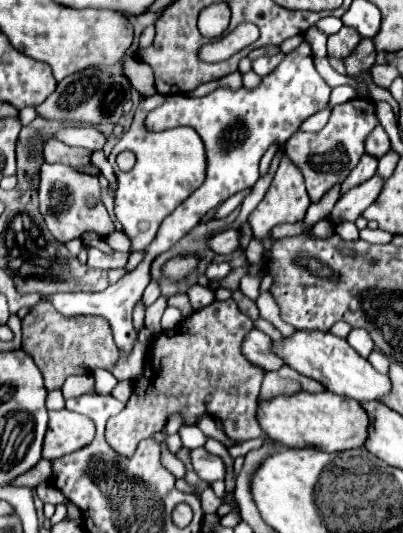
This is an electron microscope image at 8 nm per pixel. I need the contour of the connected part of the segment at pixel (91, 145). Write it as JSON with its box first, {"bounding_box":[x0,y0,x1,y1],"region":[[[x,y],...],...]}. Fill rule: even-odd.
{"bounding_box":[56,128,106,150],"region":[[[66,128],[56,134],[58,140],[62,140],[68,146],[84,146],[88,150],[100,150],[106,142],[106,136],[100,134],[94,128]]]}

